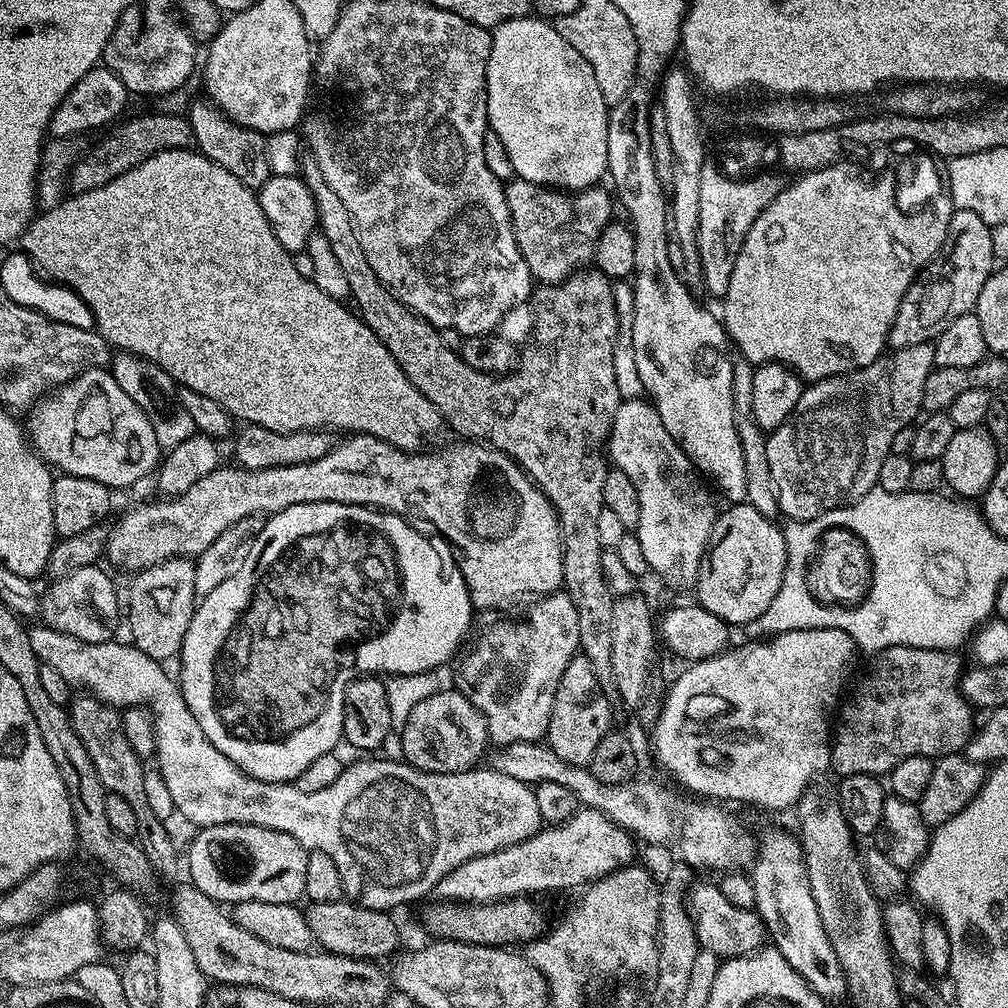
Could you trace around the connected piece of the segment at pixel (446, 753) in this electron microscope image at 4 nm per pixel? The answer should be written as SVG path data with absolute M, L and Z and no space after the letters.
M441 690L418 702L418 706L410 710L410 718L406 718L406 726L399 729L398 736L400 748L404 751L403 759L407 763L423 772L438 774L467 772L469 768L477 767L484 747L490 744L484 715L455 690Z

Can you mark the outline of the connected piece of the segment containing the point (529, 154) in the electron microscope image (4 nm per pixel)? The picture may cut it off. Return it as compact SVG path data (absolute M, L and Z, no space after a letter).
M532 14L503 20L491 29L491 34L490 62L486 66L488 126L502 138L502 146L506 146L506 154L510 154L510 166L514 166L516 176L526 182L571 193L597 187L608 170L606 138L610 106L602 98L602 90L598 90L590 62L558 34L555 23Z

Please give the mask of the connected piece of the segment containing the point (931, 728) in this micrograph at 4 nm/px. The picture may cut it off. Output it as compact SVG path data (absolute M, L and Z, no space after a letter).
M884 648L871 657L872 665L856 689L843 701L834 720L831 771L843 778L850 774L870 774L883 777L906 758L927 756L939 758L963 753L972 737L974 708L959 690L962 675L960 660L952 650L942 648Z

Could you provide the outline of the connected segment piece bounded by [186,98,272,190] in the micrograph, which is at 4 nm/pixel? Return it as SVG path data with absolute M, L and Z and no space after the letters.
M204 98L193 99L186 115L192 127L195 147L206 158L210 158L210 162L218 162L222 170L230 170L234 178L238 178L247 188L253 190L259 190L268 181L272 171L266 158L265 133L255 132L234 122L221 108Z

